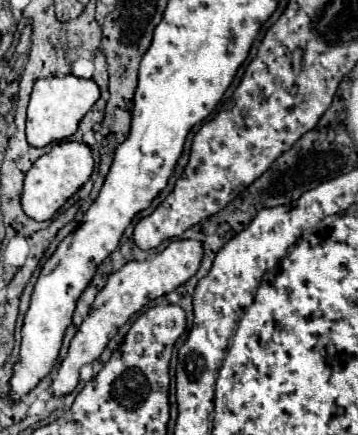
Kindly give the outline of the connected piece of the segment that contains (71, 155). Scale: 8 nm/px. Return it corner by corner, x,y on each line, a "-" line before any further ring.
60,141
48,153
34,161
32,169
26,173
24,179
24,193
22,193
22,209
28,217
36,221
48,221
56,215
56,211
90,179
94,171
92,149
86,143
78,141

